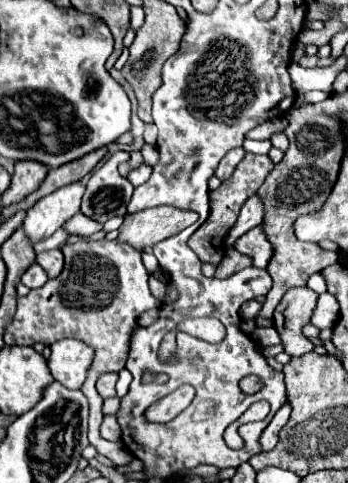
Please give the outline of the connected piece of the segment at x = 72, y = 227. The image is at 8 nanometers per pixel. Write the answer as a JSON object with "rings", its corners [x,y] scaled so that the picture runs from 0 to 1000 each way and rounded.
{"rings":[[[224,441],[224,445],[213,445],[201,458],[190,458],[178,474],[184,474],[195,487],[259,491],[264,482],[276,482],[276,478],[287,478],[287,474],[293,474],[293,462],[276,462],[276,458],[264,458],[259,449],[247,449],[247,445]]]}

